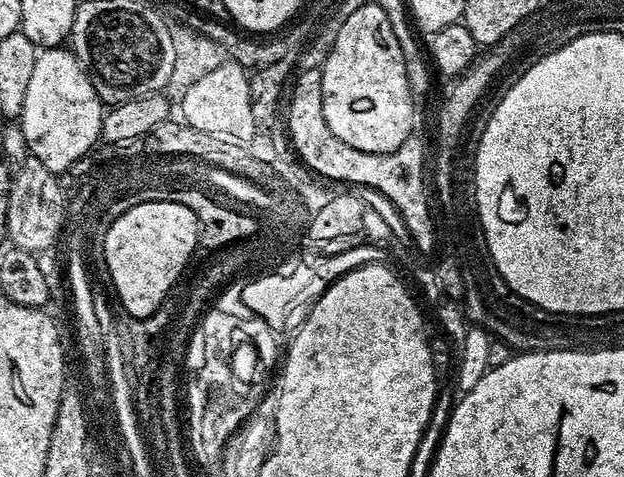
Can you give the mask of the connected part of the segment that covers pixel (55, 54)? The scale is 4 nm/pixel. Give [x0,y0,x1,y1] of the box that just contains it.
[18,48,105,175]

